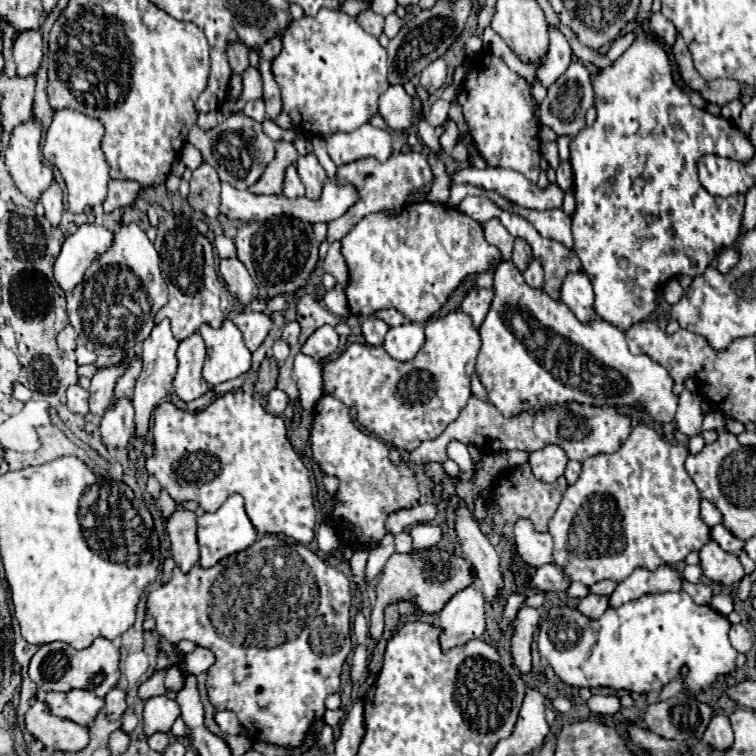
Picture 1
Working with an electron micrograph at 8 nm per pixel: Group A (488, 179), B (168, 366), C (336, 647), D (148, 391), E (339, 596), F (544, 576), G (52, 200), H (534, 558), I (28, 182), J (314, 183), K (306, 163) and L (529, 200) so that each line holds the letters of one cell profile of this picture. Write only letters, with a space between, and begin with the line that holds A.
A L
B D
C E
F
G
H
I
J K

